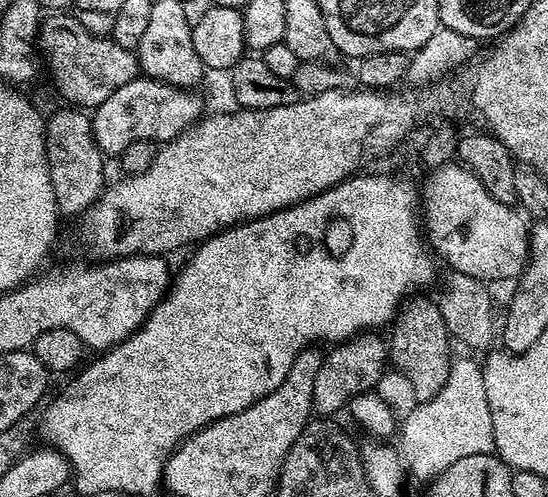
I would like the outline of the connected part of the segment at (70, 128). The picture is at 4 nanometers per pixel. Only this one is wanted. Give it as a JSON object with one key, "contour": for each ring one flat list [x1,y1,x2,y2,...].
{"contour":[[63,108,46,120,46,161,49,164,49,178,52,181,52,190,56,196,59,213,63,216,79,217,91,207,98,199,102,189,106,186,104,181,104,154,95,144,92,137,91,117,76,108]]}

